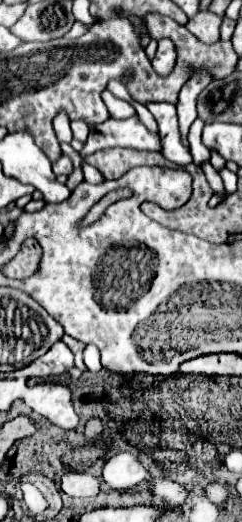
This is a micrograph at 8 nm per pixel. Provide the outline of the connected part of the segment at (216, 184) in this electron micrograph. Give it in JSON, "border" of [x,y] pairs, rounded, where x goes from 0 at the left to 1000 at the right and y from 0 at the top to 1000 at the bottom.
{"border":[[[831,312],[831,324],[839,324],[839,331],[855,335],[855,347],[864,347],[872,362],[880,362],[888,370],[913,370],[913,366],[921,366],[921,347],[913,347],[905,331],[897,331],[864,312]]]}

